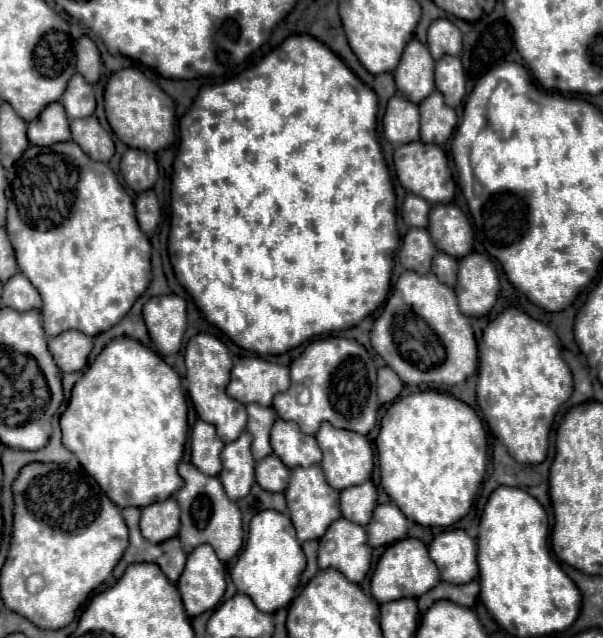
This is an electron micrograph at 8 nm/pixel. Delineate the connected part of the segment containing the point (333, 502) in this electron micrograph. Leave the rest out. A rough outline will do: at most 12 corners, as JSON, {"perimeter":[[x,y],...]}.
{"perimeter":[[319,465],[295,467],[285,489],[299,541],[341,517]]}

